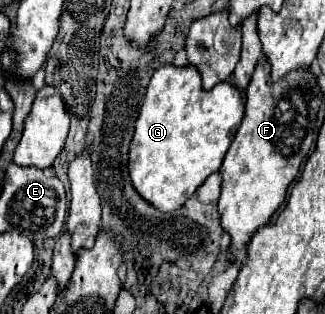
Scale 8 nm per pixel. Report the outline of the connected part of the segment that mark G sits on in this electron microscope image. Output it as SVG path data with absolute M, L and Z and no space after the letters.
M159 67L147 87L131 141L129 171L139 195L161 211L179 209L211 173L221 169L243 113L245 93L229 81L205 91L197 67Z

